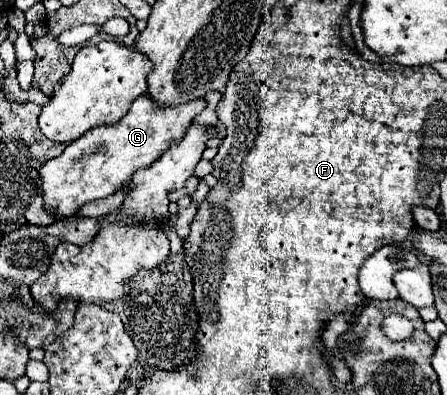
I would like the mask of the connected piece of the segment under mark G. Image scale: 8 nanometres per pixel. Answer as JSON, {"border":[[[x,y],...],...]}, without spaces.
{"border":[[[140,95],[116,125],[104,125],[86,131],[86,135],[70,143],[58,157],[40,167],[46,213],[54,215],[56,221],[72,219],[78,217],[82,205],[114,195],[118,189],[130,183],[138,169],[150,167],[150,163],[154,163],[166,151],[172,139],[182,139],[186,127],[196,115],[200,115],[204,107],[204,99],[196,99],[186,105],[162,109],[150,95]]]}

